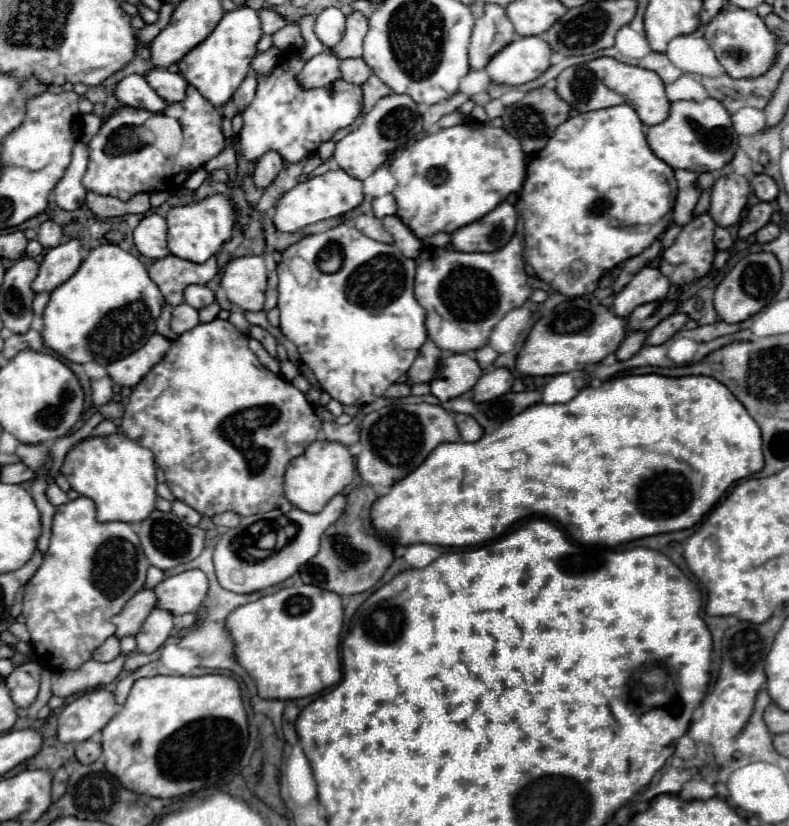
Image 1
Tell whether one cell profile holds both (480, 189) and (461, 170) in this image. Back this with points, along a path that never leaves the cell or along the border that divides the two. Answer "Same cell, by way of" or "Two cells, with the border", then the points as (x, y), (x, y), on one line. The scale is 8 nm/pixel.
Same cell, by way of (470, 181)

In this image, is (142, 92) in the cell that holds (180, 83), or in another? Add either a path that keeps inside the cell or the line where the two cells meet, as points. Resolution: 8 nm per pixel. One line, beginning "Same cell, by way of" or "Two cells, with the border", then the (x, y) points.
Two cells, with the border (145, 76), (150, 87), (169, 104)

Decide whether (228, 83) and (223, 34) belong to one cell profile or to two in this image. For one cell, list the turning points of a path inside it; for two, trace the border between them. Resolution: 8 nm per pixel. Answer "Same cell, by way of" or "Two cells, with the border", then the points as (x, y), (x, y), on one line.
Same cell, by way of (221, 72)

